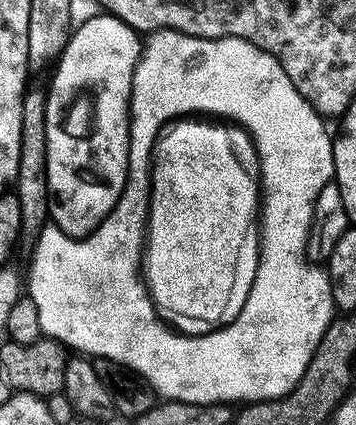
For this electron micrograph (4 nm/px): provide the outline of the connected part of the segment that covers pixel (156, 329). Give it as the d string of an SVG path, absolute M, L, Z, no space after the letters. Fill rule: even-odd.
M160 29L153 31L145 39L142 47L142 57L134 67L132 76L132 92L130 93L130 143L128 144L128 176L124 184L124 192L120 192L120 200L116 200L116 208L108 212L108 216L91 234L84 238L69 238L59 226L47 224L36 235L38 242L34 246L34 255L30 258L30 278L28 274L28 297L36 304L36 313L40 316L40 328L43 335L62 343L71 351L91 359L107 358L113 362L119 362L122 366L132 368L140 372L149 380L151 386L163 399L171 402L229 402L231 404L249 404L251 402L267 402L269 398L282 398L304 376L304 372L310 367L312 356L320 344L326 330L336 317L336 307L332 296L332 284L330 275L321 265L313 264L306 259L306 241L309 230L313 224L313 210L316 208L316 198L320 190L332 181L334 176L334 143L332 134L326 131L323 115L314 109L304 96L288 80L288 72L268 52L256 48L243 38L197 38L188 36L179 30ZM223 114L226 118L235 118L240 125L246 126L248 133L254 137L254 146L258 149L258 162L266 174L274 174L274 178L261 179L260 182L260 241L258 243L258 267L256 268L256 280L248 292L248 300L244 300L244 308L240 308L236 320L232 320L227 326L219 330L211 330L208 334L191 336L171 328L160 317L154 308L154 302L150 299L150 291L147 290L144 281L144 247L148 237L148 223L150 221L150 176L152 173L152 159L154 157L154 143L158 141L158 133L162 127L183 116L218 116Z

